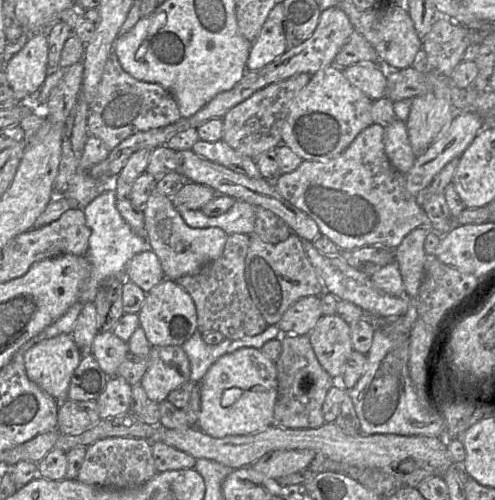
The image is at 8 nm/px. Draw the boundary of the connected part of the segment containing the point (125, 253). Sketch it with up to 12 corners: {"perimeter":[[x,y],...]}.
{"perimeter":[[112,185],[83,209],[90,276],[79,301],[26,347],[71,335],[101,282],[124,282],[128,262],[150,250],[116,208]]}

